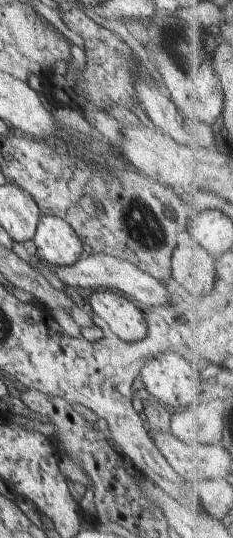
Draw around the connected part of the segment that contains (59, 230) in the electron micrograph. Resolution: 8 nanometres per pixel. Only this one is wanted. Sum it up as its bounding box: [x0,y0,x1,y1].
[33,216,83,268]

